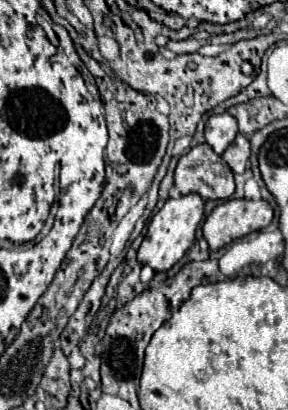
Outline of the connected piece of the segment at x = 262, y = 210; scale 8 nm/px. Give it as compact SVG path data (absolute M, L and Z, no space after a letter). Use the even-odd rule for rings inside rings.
M228 199L206 217L202 225L204 239L212 251L218 251L242 235L264 229L270 225L272 215L272 207L264 199Z

